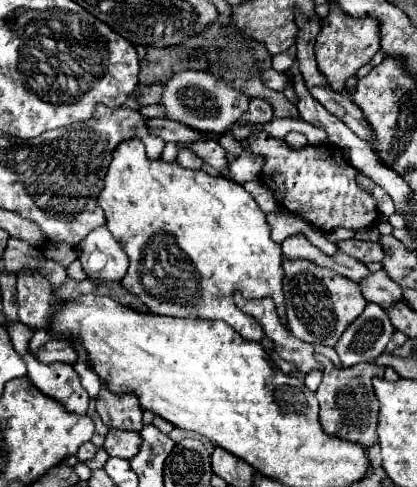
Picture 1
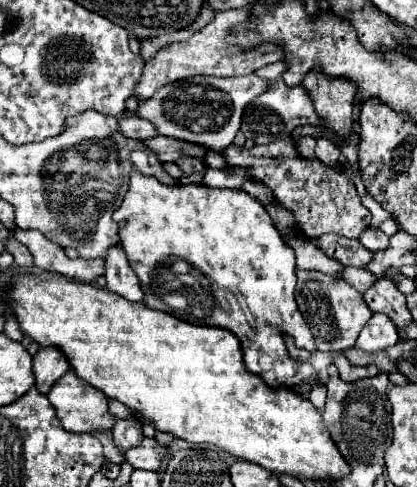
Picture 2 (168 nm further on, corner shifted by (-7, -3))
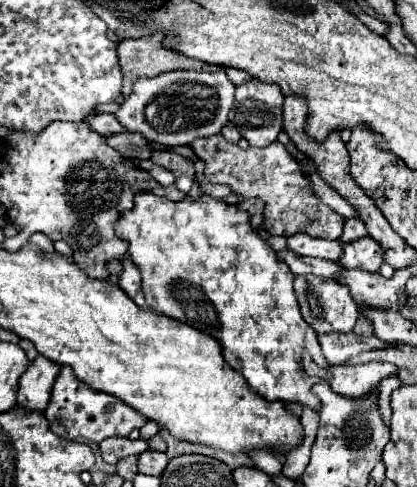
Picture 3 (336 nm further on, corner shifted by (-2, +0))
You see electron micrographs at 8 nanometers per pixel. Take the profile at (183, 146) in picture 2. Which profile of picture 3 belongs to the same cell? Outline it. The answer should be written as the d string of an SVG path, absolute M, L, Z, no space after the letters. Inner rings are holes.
M120 132L120 134L110 134L106 136L108 146L112 146L114 150L118 150L124 158L138 158L138 160L146 160L150 158L152 150L148 146L148 140L144 136L138 134L130 134L130 132Z

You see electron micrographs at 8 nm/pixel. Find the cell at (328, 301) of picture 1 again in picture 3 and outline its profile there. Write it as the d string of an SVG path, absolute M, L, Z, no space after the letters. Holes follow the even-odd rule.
M296 276L294 290L298 296L300 312L304 320L316 330L316 334L352 332L360 312L358 312L358 304L352 300L346 286L338 284L336 280L322 280L322 276Z

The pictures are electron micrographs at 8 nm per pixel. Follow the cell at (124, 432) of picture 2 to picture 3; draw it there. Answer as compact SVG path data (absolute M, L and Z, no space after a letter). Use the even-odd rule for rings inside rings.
M106 438L100 442L100 454L102 460L108 464L116 464L118 460L130 456L130 454L142 454L148 450L148 442L140 440L128 440L128 438Z

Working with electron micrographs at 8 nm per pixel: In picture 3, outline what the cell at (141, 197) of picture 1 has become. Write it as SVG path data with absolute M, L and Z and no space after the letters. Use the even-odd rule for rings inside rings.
M142 192L136 194L134 208L122 212L116 230L118 236L128 242L132 262L142 274L142 292L150 310L184 322L218 340L226 362L240 372L250 388L262 398L284 404L296 402L314 410L314 402L318 400L310 388L320 380L306 374L302 354L304 350L310 352L312 360L322 368L328 368L330 364L322 356L316 332L300 316L292 288L294 274L276 258L276 252L260 240L260 234L252 230L248 212L228 206L212 196L204 196L202 200L186 198L182 202L170 202L150 192Z

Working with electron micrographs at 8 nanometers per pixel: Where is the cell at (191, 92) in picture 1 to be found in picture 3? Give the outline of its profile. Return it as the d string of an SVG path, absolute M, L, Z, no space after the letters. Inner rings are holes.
M174 70L162 72L152 78L138 78L132 94L114 112L116 120L126 132L138 132L148 142L162 146L190 144L190 140L214 136L222 130L232 108L236 86L228 80L226 72L194 72Z

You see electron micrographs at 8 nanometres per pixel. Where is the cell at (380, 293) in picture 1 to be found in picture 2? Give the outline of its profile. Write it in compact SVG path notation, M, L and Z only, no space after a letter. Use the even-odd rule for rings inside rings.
M347 267L347 271L343 271L341 277L343 277L347 283L351 283L359 293L365 293L369 287L373 287L373 285L379 281L379 277L373 275L371 271L367 271L367 269L357 269L357 267Z

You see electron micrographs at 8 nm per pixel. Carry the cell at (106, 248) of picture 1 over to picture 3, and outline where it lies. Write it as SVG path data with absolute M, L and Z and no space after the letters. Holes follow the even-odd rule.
M124 260L124 270L120 274L120 288L126 290L126 294L140 306L140 308L146 308L146 300L142 296L142 288L140 288L140 272L138 268L130 262L130 260Z

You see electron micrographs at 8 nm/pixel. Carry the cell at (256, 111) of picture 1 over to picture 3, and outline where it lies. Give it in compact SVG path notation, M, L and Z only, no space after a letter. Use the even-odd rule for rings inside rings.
M248 80L236 88L236 96L234 96L234 104L230 108L228 120L236 126L242 138L248 140L250 146L264 148L264 146L270 146L282 130L282 102L284 102L284 96L276 84L270 86L260 80Z

